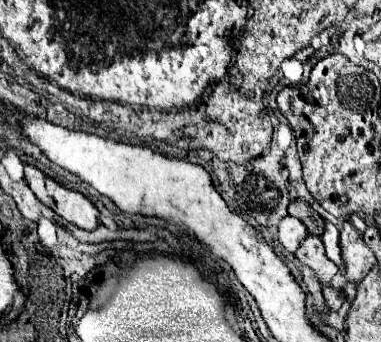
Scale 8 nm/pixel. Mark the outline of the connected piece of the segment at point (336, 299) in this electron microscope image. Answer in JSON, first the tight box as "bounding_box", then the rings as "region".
{"bounding_box":[322,286,346,310],"region":[[[324,286],[322,288],[322,294],[324,294],[324,300],[326,300],[326,306],[330,308],[330,310],[340,310],[340,306],[346,302],[346,298],[344,298],[344,292],[342,290],[338,290],[338,288],[332,288],[332,286]]]}

